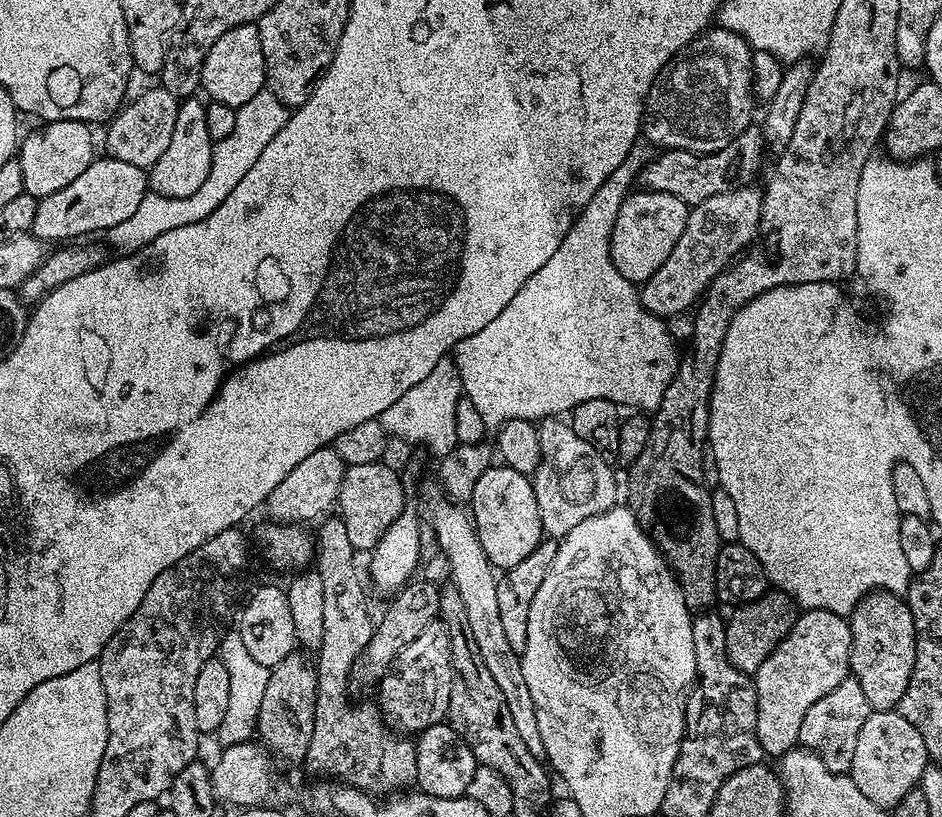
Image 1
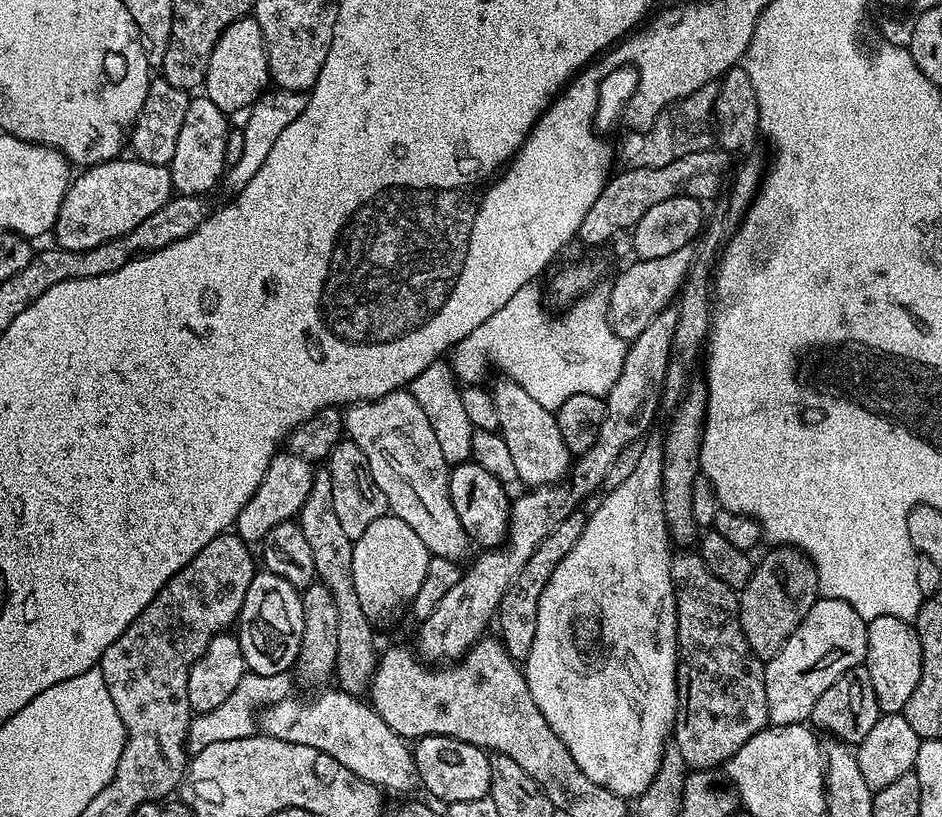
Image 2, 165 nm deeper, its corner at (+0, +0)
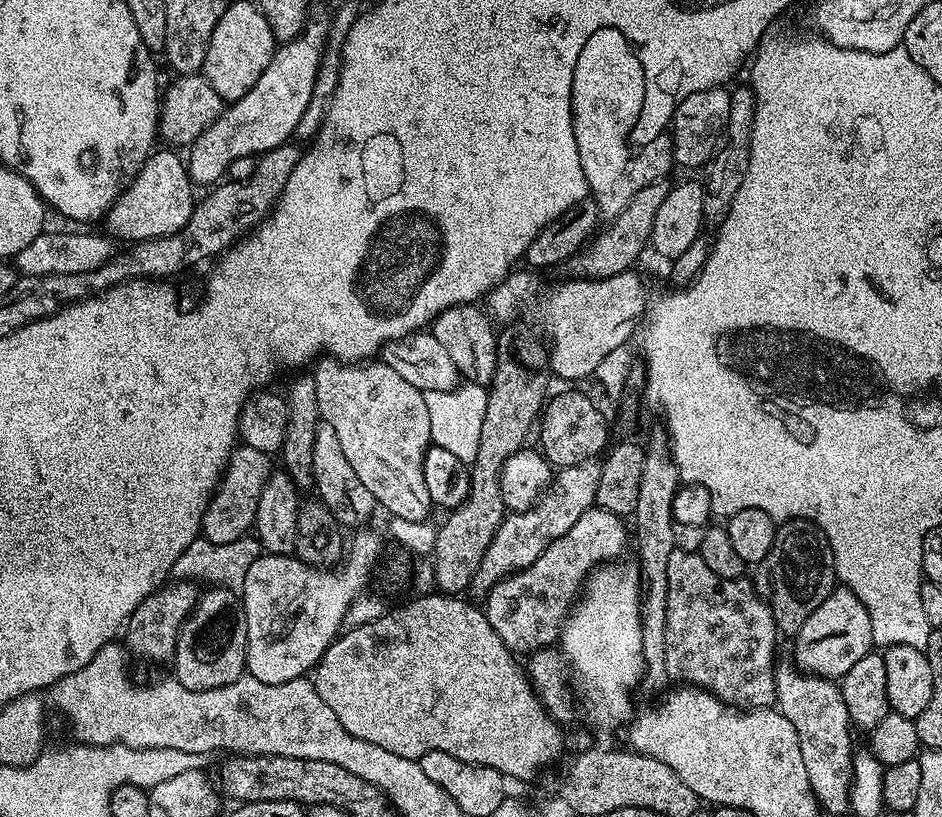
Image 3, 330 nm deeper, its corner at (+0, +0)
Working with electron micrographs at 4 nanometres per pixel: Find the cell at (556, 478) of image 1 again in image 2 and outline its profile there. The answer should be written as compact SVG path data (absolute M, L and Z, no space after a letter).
M500 378L496 385L491 385L490 391L500 423L498 434L510 450L517 481L528 488L561 483L569 475L574 456L566 442L562 442L555 411L542 402L534 402L522 386L507 378Z

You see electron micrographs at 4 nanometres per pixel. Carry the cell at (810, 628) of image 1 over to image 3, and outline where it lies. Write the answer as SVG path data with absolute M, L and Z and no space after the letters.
M840 586L802 622L802 630L794 634L796 640L796 657L794 663L809 676L823 676L825 680L835 681L858 662L867 652L873 651L872 623L866 606L862 606L859 598L849 588Z

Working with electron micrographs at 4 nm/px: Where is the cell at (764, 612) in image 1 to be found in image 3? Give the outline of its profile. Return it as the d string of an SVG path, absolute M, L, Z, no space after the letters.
M813 520L783 521L776 529L770 554L755 565L754 572L756 593L770 606L770 614L781 633L795 634L802 630L802 622L826 602L838 584L832 547Z

